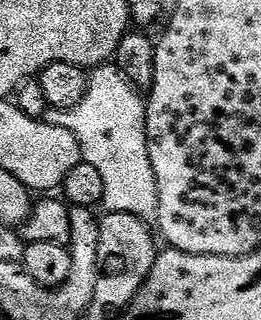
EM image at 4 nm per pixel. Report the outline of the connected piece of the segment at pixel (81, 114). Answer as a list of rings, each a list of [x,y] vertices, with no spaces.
[[[115,63],[99,65],[88,72],[86,98],[78,106],[63,112],[49,108],[43,115],[47,124],[62,126],[78,138],[83,163],[94,166],[104,186],[104,212],[134,214],[143,224],[152,226],[158,218],[158,182],[150,166],[146,134],[148,101],[145,93]]]

